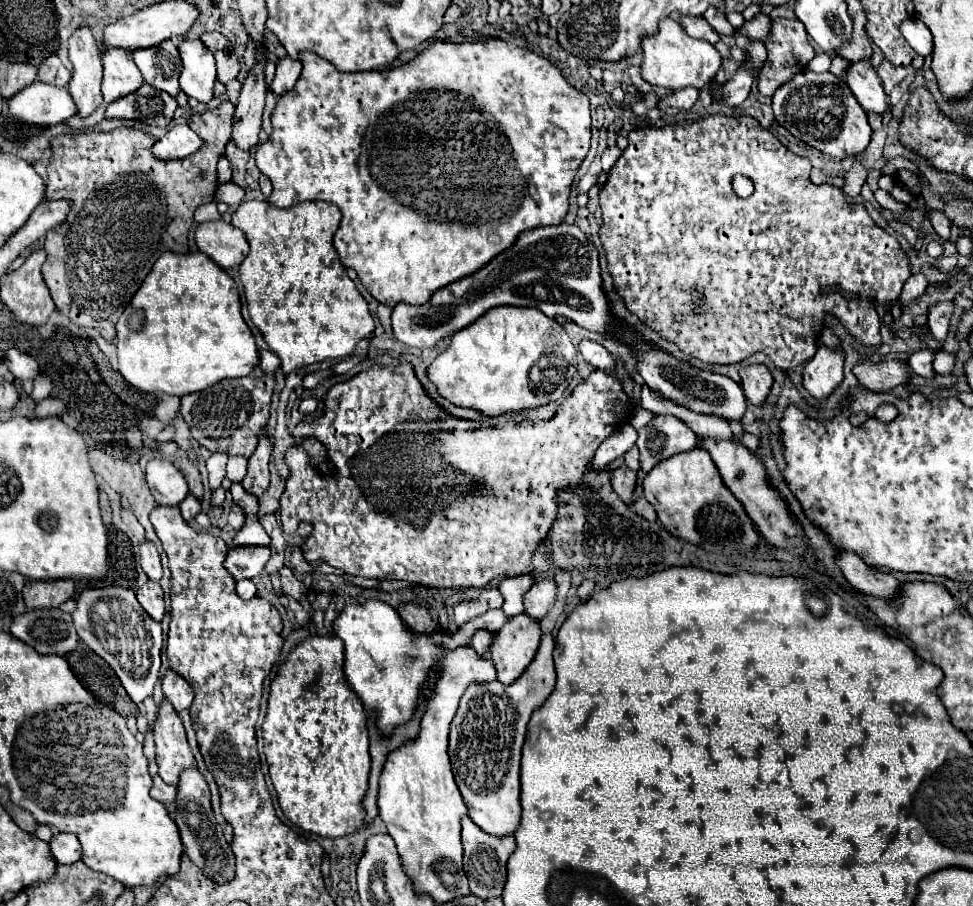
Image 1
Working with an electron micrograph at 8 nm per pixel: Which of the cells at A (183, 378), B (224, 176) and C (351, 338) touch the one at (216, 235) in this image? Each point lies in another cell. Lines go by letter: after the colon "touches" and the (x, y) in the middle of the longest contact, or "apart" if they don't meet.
A: touches (212, 259)
B: apart
C: touches (245, 239)

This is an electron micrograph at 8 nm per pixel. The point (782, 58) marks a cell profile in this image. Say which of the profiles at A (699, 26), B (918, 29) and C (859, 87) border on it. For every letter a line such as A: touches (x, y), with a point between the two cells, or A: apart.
A: apart
B: apart
C: apart

